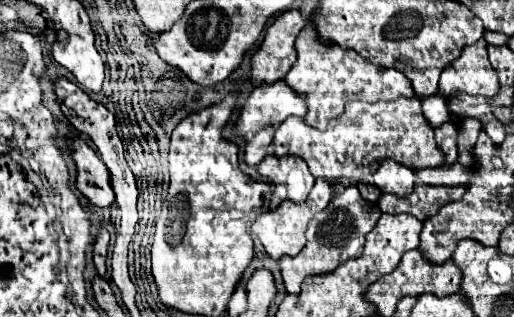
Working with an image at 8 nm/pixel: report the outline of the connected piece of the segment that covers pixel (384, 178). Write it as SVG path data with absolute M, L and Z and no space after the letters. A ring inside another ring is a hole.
M381 159L379 169L373 173L373 185L377 185L383 193L393 193L399 197L413 191L413 181L415 173L393 159Z

